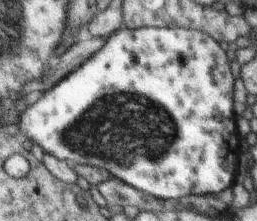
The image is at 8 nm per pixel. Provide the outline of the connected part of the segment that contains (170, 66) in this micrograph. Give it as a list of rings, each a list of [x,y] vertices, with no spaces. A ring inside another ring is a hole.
[[[124,26],[115,30],[92,56],[89,56],[77,70],[64,76],[55,83],[51,89],[33,104],[29,104],[17,121],[19,130],[18,139],[27,138],[31,144],[36,144],[41,150],[51,154],[57,160],[63,160],[75,165],[97,166],[105,169],[110,177],[121,180],[127,186],[135,187],[141,192],[159,200],[175,200],[189,194],[219,194],[227,186],[231,186],[231,180],[235,176],[235,166],[239,166],[241,150],[237,148],[237,140],[233,140],[235,132],[235,118],[233,118],[233,76],[229,72],[229,62],[225,58],[225,52],[215,40],[195,29],[182,27],[151,27],[128,30]],[[229,122],[229,138],[221,132],[221,124]]]

